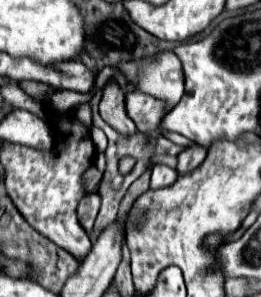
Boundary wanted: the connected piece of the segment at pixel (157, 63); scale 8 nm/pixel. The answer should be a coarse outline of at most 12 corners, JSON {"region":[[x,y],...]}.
{"region":[[176,53],[116,65],[136,89],[174,107],[184,93]]}

